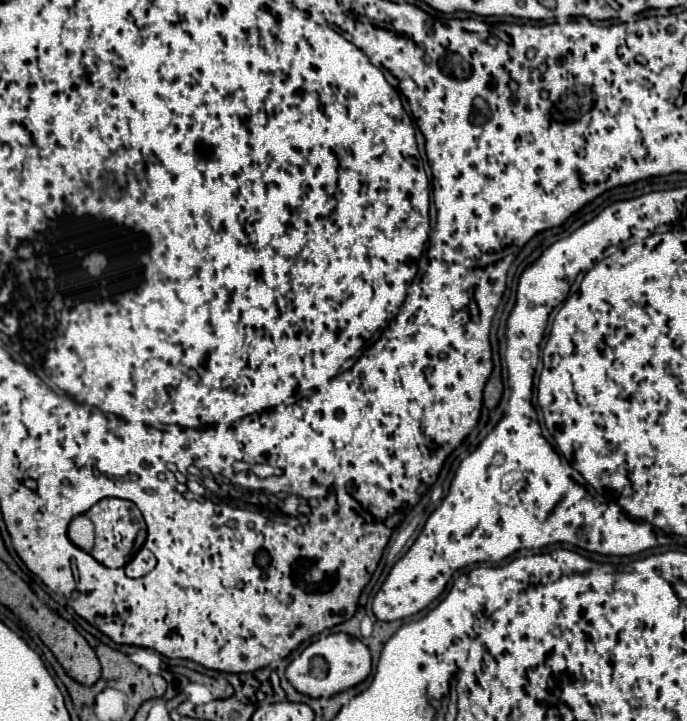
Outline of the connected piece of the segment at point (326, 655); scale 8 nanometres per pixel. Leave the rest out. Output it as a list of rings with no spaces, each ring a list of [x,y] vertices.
[[[337,632],[337,634],[329,634],[311,642],[287,666],[287,680],[297,692],[309,698],[329,698],[343,690],[349,690],[351,686],[357,686],[369,676],[369,672],[371,672],[369,648],[361,640],[343,632]]]

